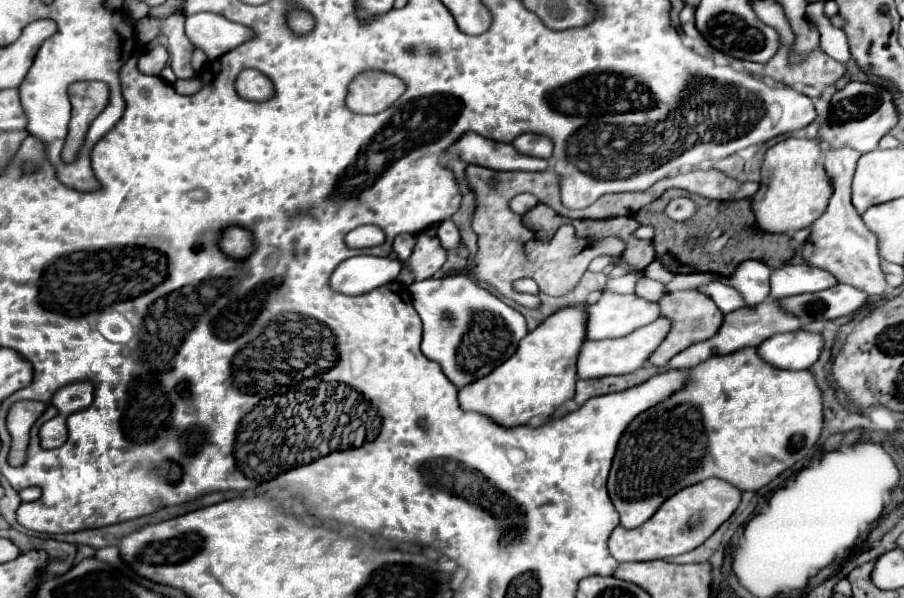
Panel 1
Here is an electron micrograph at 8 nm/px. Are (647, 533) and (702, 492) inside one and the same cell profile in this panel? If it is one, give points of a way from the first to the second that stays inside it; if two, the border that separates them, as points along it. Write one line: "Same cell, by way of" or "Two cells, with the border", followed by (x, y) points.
Same cell, by way of (651, 527), (680, 522)

